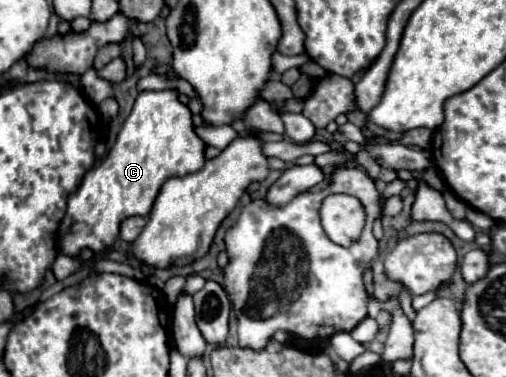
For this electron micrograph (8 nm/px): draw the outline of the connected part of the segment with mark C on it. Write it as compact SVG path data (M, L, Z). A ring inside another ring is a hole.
M177 90L141 92L127 116L107 158L87 172L81 188L67 200L59 234L59 252L73 256L81 248L101 250L119 234L119 222L129 216L147 216L159 186L175 174L201 170L207 144L195 134L193 114L181 104Z

